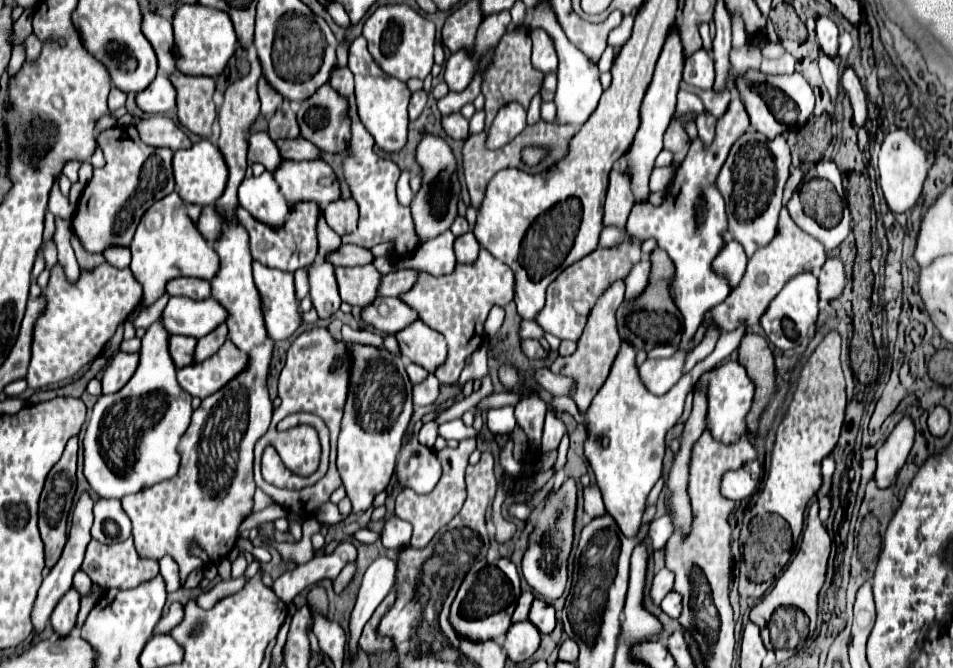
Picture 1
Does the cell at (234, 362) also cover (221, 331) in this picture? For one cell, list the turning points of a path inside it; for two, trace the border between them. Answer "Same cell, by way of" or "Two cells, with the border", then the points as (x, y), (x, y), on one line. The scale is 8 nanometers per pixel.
Two cells, with the border (194, 363), (203, 362), (204, 360), (207, 360), (208, 358), (215, 356), (218, 353), (218, 350), (221, 350), (221, 347), (229, 339)

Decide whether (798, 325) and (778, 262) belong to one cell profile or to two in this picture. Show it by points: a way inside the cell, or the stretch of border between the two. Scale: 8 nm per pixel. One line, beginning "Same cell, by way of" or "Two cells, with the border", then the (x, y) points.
Two cells, with the border (760, 326), (761, 315), (764, 315), (764, 312), (768, 310), (769, 303), (782, 291), (785, 283), (789, 279), (795, 278), (798, 274), (812, 273)

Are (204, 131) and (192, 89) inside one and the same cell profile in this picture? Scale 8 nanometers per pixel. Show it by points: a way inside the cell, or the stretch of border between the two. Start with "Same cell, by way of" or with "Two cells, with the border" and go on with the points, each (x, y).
Same cell, by way of (201, 131)

